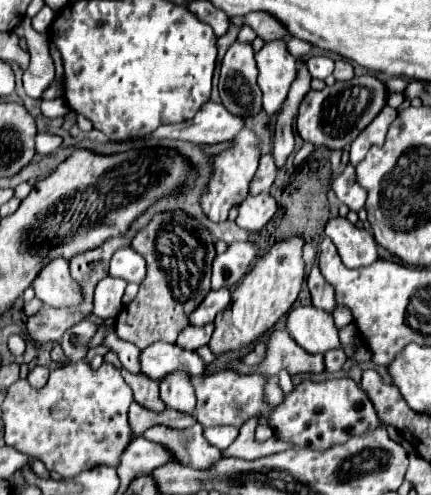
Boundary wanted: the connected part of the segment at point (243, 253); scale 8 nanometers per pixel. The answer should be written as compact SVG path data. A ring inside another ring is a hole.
M234 242L224 254L218 254L212 264L212 290L218 290L222 286L234 290L234 286L256 262L256 252L258 250L252 242Z

